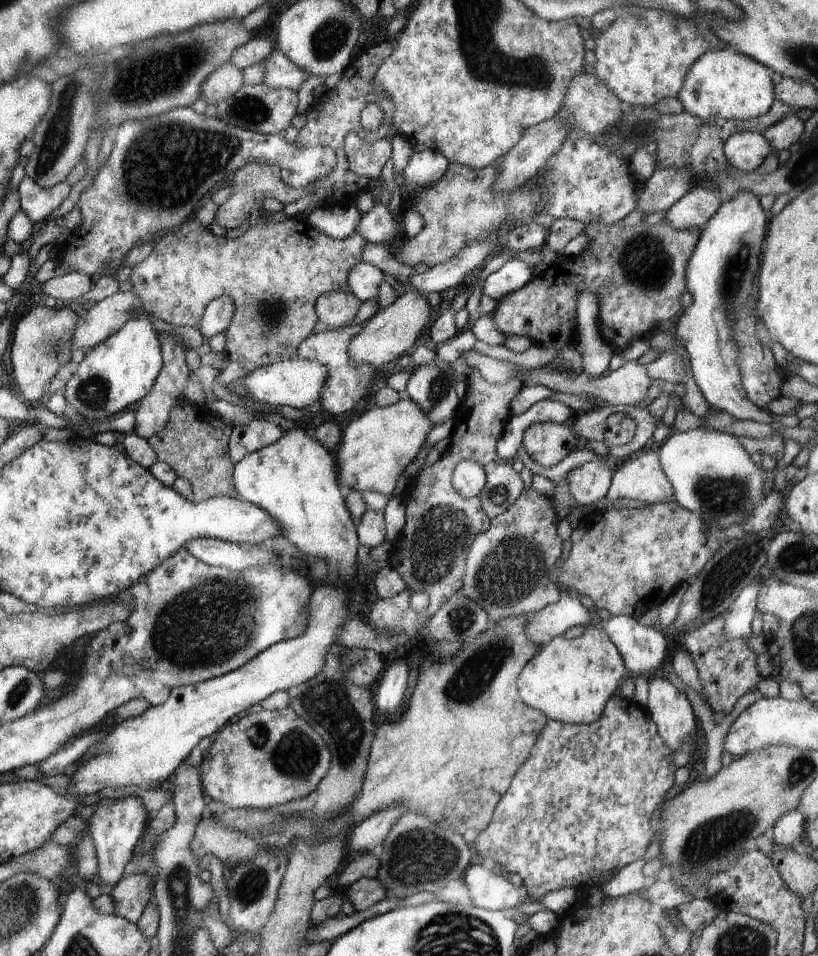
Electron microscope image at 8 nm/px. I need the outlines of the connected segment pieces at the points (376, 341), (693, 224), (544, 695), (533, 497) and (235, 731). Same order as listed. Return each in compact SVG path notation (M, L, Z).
M406 290L387 307L380 307L362 325L362 332L350 340L348 354L354 362L368 364L372 368L381 368L392 360L410 353L430 319L430 304L427 296L416 291Z
M694 188L669 208L664 219L675 226L676 230L703 228L721 203L721 191Z
M597 619L584 628L584 633L579 637L568 639L560 636L542 645L542 648L524 666L518 677L517 686L520 700L530 708L540 710L549 719L568 724L592 724L602 716L608 698L612 694L616 694L620 684L626 678L635 678L635 675L626 668L618 648L608 638L608 634L602 630L602 626L598 625Z
M532 486L524 488L518 500L504 514L493 518L488 530L477 534L472 541L459 592L487 612L489 626L504 618L542 610L560 600L555 575L565 552L552 501L540 496Z
M288 705L282 710L248 714L238 722L227 724L215 734L215 742L197 768L206 799L228 804L232 809L266 810L287 802L306 798L317 790L319 782L328 774L331 752L326 742L312 726L299 717Z

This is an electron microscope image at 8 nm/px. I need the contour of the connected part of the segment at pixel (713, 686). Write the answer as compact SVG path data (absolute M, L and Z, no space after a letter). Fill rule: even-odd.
M728 611L720 616L714 616L706 624L700 624L700 628L684 630L678 634L682 648L688 652L696 665L698 680L704 688L704 700L713 713L724 714L724 716L732 712L740 696L755 690L758 682L763 679L756 668L757 654L748 646L748 638L728 640L722 634Z

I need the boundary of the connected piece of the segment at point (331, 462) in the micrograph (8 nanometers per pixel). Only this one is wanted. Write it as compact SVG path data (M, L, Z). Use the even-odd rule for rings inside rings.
M301 425L298 428L283 430L282 436L270 446L248 454L235 463L233 470L234 490L239 499L244 499L262 510L266 510L280 526L280 534L290 544L294 544L302 554L336 564L342 578L356 578L357 547L361 544L356 532L356 522L348 512L345 498L338 484L338 466L333 453L308 434Z

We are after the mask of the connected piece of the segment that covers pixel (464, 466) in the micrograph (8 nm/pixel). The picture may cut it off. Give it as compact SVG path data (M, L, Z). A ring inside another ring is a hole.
M462 460L452 474L454 490L464 498L478 497L487 483L485 464L474 460Z

